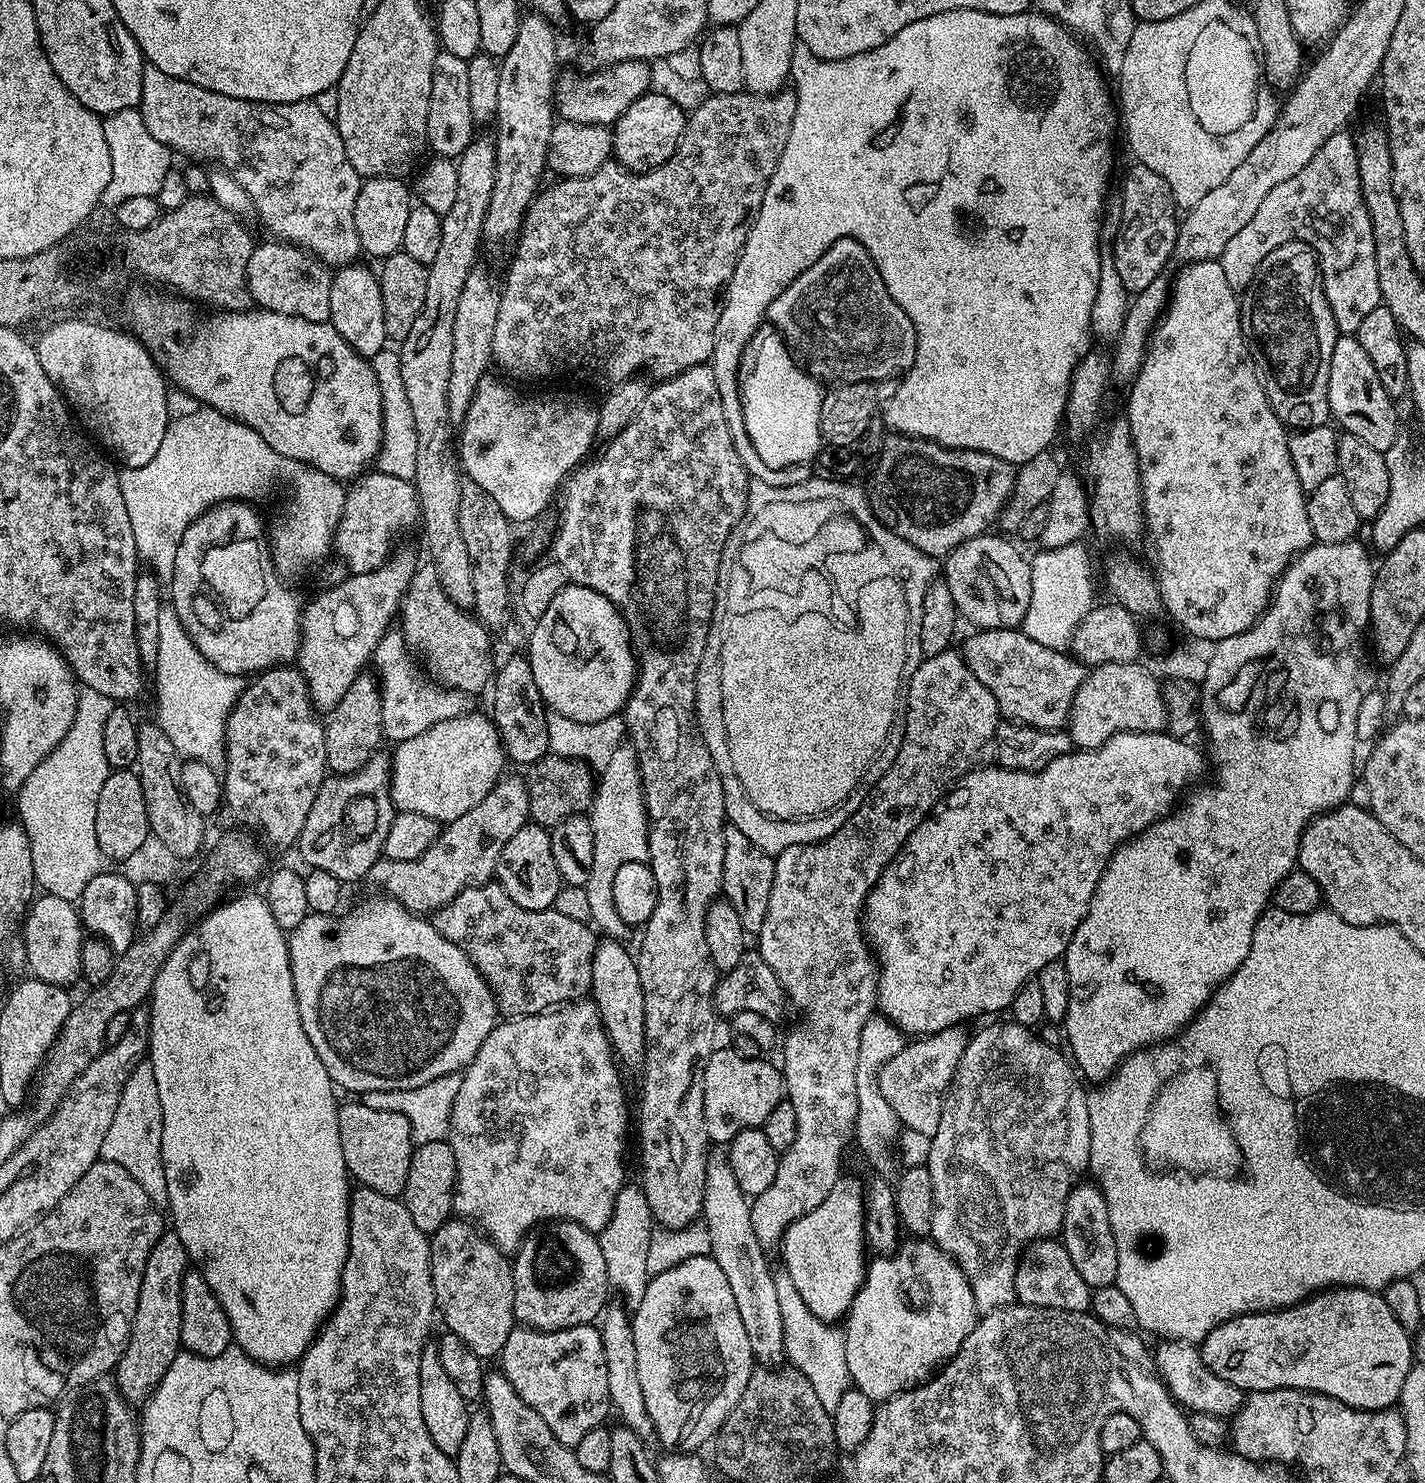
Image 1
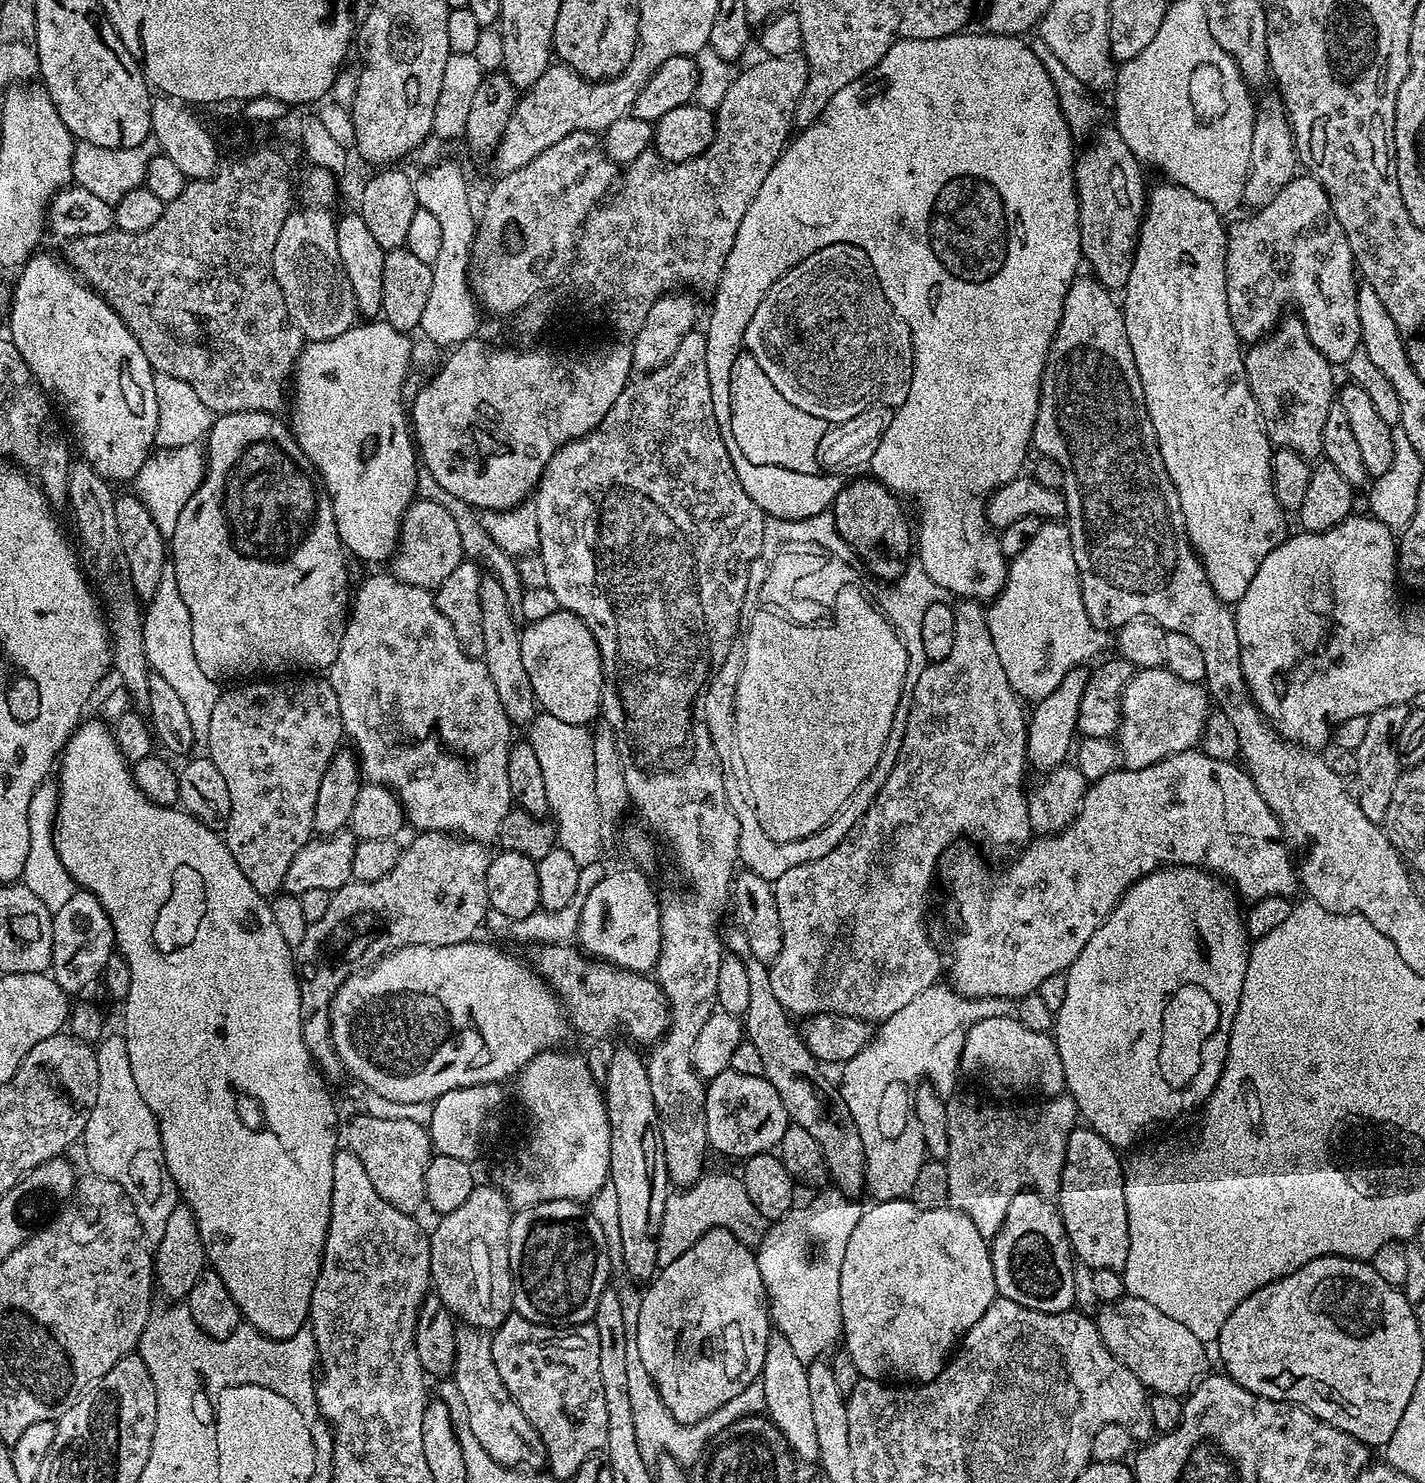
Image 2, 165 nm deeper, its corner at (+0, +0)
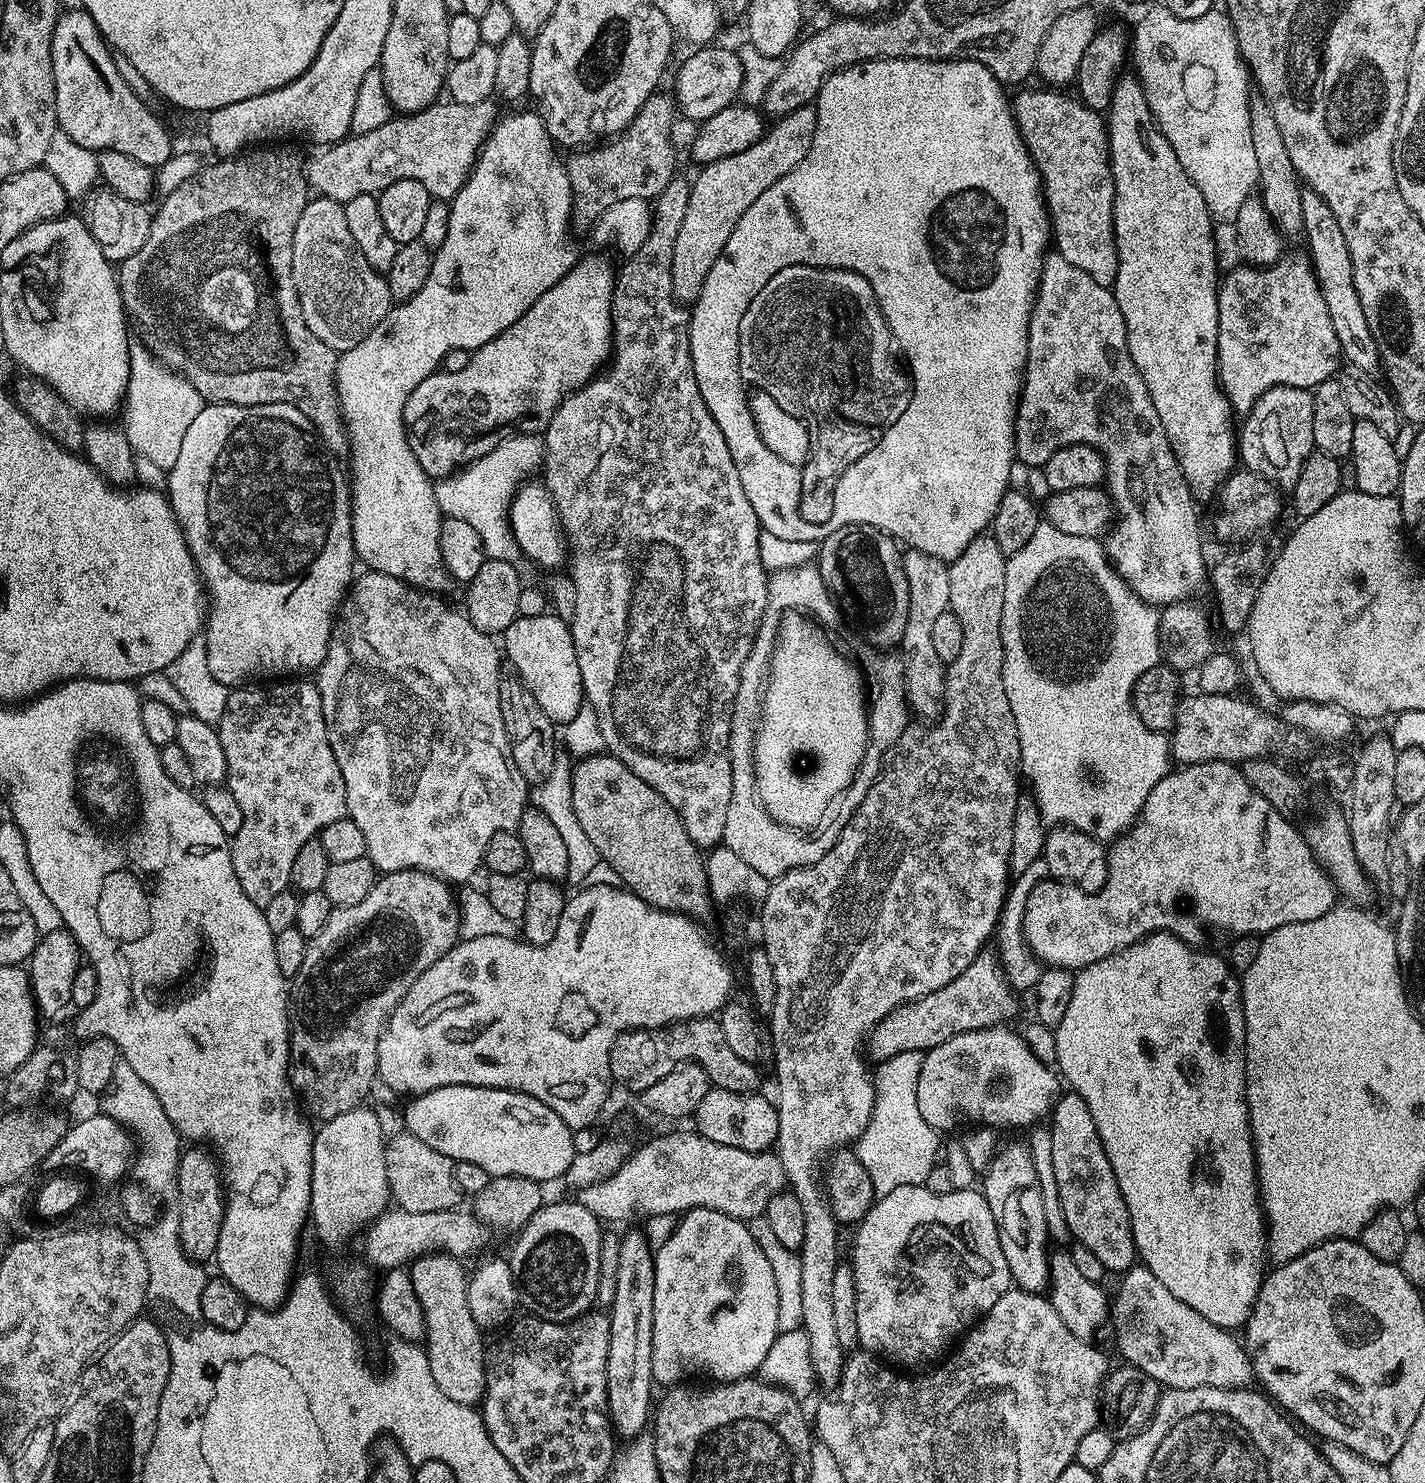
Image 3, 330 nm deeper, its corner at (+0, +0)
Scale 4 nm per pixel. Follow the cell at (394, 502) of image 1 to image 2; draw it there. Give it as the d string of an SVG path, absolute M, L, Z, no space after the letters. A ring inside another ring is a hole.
M413 500L400 520L400 539L396 541L396 550L390 557L391 575L410 586L434 590L446 582L446 578L464 560L461 535L451 512L438 502Z

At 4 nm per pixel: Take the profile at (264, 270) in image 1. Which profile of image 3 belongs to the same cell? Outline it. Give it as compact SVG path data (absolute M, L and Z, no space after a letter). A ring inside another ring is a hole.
M325 196L309 199L298 226L294 226L292 273L306 326L314 338L322 338L337 354L358 346L394 307L387 279L366 262L350 235L341 201Z

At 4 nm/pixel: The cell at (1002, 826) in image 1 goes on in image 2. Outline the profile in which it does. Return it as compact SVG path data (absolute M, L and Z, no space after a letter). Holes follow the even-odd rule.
M1199 750L1174 754L1162 762L1154 762L1152 766L1146 766L1142 770L1120 766L1117 767L1116 771L1108 772L1106 775L1091 781L1088 785L1088 791L1084 794L1080 812L1073 818L1071 824L1067 828L1063 828L1061 832L1040 834L1029 839L1028 843L1023 845L1021 852L1024 853L997 880L992 880L987 866L980 861L978 853L971 852L968 848L959 848L957 847L938 868L939 883L941 880L945 890L948 891L948 920L960 931L952 936L952 957L949 960L947 957L946 960L946 976L949 976L947 979L950 981L951 987L955 988L959 995L971 996L974 1000L983 996L999 996L1009 1002L1015 1002L1021 996L1033 995L1042 986L1042 982L1046 982L1046 978L1050 978L1050 974L1067 973L1074 958L1078 958L1078 954L1082 954L1082 946L1086 946L1086 942L1090 942L1094 930L1098 930L1098 926L1102 926L1107 916L1114 911L1116 904L1124 896L1125 890L1142 877L1155 872L1157 868L1165 866L1203 868L1213 874L1219 874L1225 881L1230 882L1233 889L1248 902L1271 896L1291 897L1292 891L1298 888L1298 872L1294 867L1294 860L1292 864L1291 854L1288 853L1289 841L1285 837L1283 828L1280 827L1280 819L1270 810L1270 806L1266 806L1266 802L1262 802L1262 794L1258 794L1258 786L1254 786L1247 771L1239 763L1210 758Z

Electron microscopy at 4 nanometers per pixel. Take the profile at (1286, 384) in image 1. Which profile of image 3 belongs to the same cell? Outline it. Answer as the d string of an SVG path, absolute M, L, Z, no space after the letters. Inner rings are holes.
M1278 386L1266 390L1262 398L1243 417L1244 429L1238 432L1238 460L1247 471L1266 478L1281 490L1290 490L1294 482L1298 482L1298 474L1306 462L1306 458L1314 451L1314 398L1307 388L1291 388Z

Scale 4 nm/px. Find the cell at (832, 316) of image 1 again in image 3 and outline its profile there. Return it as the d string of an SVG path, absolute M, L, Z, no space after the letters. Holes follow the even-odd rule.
M826 266L819 271L809 267L792 268L782 272L766 288L766 292L762 292L756 298L754 306L742 316L742 323L739 326L739 370L745 383L759 392L768 394L786 413L806 424L822 420L842 420L862 424L865 427L885 428L896 422L912 401L912 384L911 377L899 361L895 362L892 352L894 353L892 333L881 313L881 308L872 300L869 280L862 278L860 272L846 271L842 266Z

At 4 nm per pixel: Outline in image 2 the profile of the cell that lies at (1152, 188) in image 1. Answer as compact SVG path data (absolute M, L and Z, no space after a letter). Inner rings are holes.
M1115 126L1097 128L1090 142L1092 145L1085 152L1083 149L1076 158L1076 197L1080 203L1078 206L1080 250L1087 267L1088 264L1092 267L1090 272L1094 279L1104 288L1120 290L1130 278L1130 266L1134 262L1140 223L1144 220L1146 207L1145 169L1130 150L1130 146L1126 146L1126 142L1122 142L1122 134L1118 134Z

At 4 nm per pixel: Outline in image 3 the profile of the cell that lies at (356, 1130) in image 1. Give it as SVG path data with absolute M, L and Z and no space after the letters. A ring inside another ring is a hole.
M400 1130L396 1137L387 1141L386 1178L392 1191L392 1200L408 1212L450 1210L459 1205L462 1193L454 1178L454 1162L446 1154L438 1154L434 1146L426 1146L414 1134Z

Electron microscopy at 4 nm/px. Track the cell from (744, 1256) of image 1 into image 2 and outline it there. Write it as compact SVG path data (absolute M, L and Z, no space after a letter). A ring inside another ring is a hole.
M773 1331L768 1338L766 1358L762 1362L759 1383L766 1390L766 1416L780 1431L782 1438L792 1449L797 1461L815 1465L818 1461L818 1438L810 1403L810 1389L806 1382L808 1365L794 1354L790 1342L781 1332Z

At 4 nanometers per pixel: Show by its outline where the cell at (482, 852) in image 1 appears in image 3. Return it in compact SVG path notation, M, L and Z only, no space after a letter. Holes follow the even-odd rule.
M415 868L401 872L389 872L377 879L376 884L370 890L370 894L366 894L366 898L362 898L362 902L358 902L355 906L333 908L330 918L326 918L326 926L322 926L320 933L308 940L306 958L302 958L302 970L298 970L298 974L291 977L290 980L290 991L288 993L288 1070L297 1097L313 1117L315 1117L314 1115L317 1116L317 1121L323 1122L338 1114L346 1114L346 1110L359 1108L369 1099L372 1083L378 1078L376 1071L378 1042L380 1036L384 1033L384 1029L388 1026L392 1011L400 1005L402 998L406 998L410 986L414 986L416 979L427 968L434 966L434 962L438 962L438 958L442 958L461 939L458 896L457 893L452 893L448 888L451 888L449 881L441 880L439 876L432 876L429 872L418 872Z

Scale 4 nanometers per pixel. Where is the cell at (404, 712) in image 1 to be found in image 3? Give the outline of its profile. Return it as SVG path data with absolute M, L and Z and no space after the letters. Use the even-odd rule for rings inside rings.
M371 570L361 573L361 576L359 573L353 579L348 595L340 606L326 658L314 676L316 689L322 698L322 714L330 734L330 750L334 750L334 758L338 758L342 782L346 782L347 819L353 820L362 830L362 836L366 838L366 855L381 873L415 868L418 872L429 872L449 882L468 880L475 874L476 867L481 867L490 838L499 832L516 832L519 829L520 819L530 800L530 785L527 778L521 776L518 766L512 763L512 743L508 740L506 726L502 722L501 649L493 637L475 628L461 609L459 612L451 608L439 595L421 592L398 578L390 578L390 574Z

